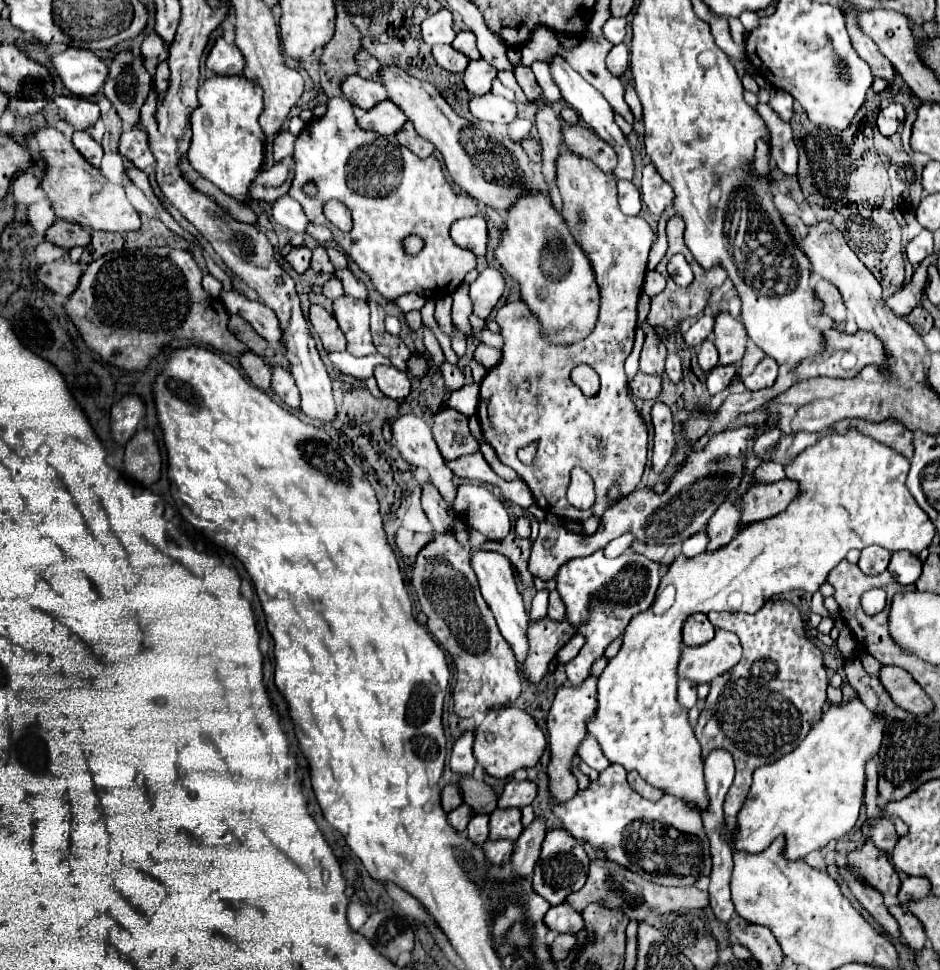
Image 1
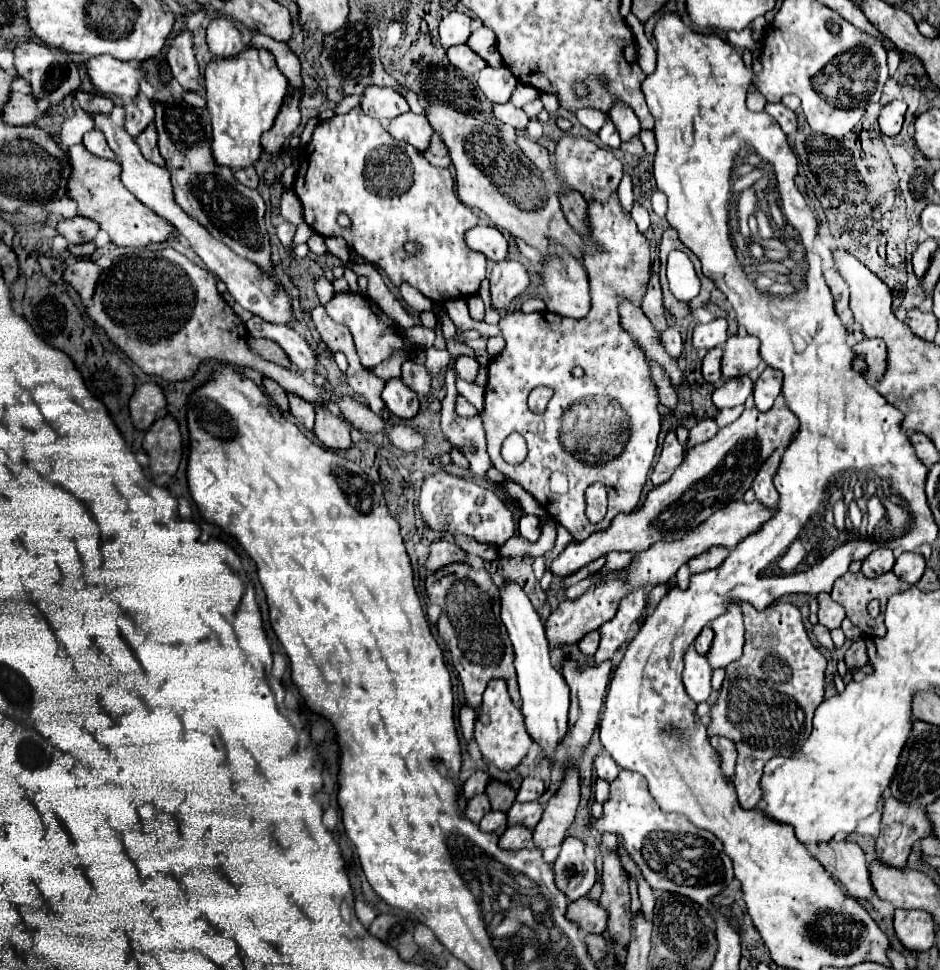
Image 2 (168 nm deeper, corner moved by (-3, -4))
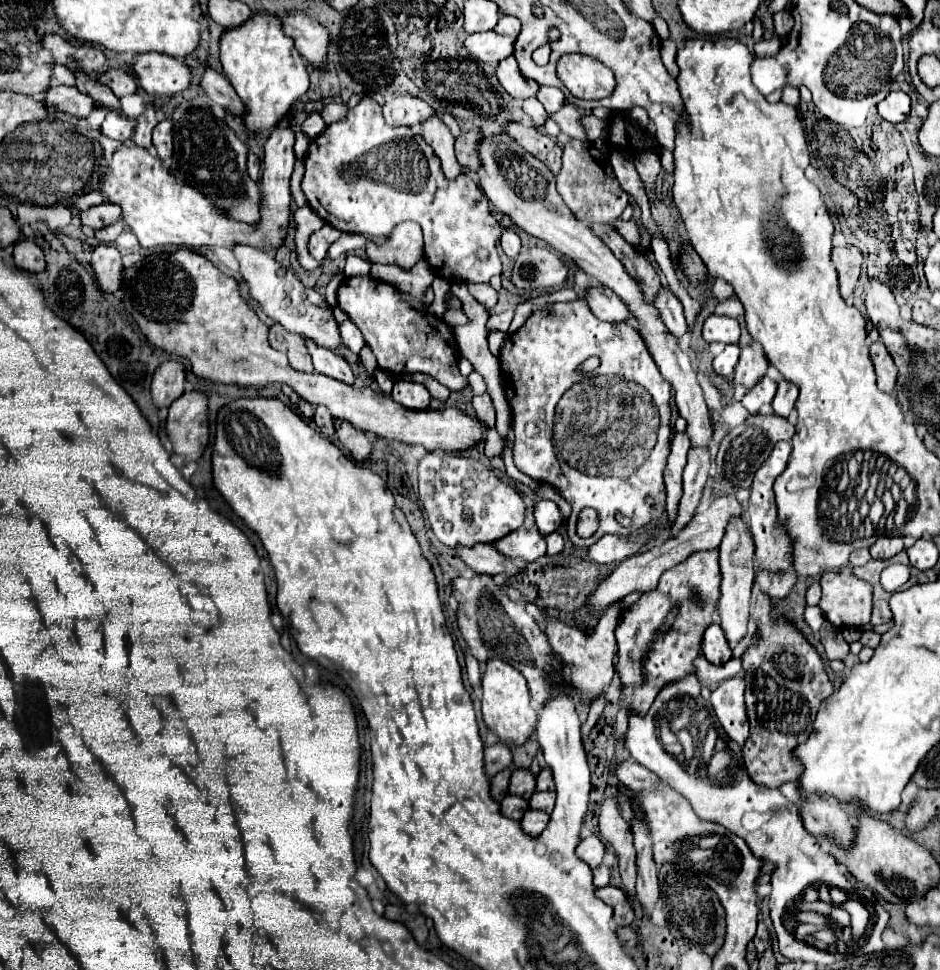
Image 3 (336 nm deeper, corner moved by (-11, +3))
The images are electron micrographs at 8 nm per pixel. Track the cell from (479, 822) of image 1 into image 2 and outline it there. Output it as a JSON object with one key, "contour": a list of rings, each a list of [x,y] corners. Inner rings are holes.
{"contour":[[[489,812],[479,822],[479,828],[483,832],[497,832],[501,836],[505,832],[505,828],[507,828],[507,814],[505,812]]]}

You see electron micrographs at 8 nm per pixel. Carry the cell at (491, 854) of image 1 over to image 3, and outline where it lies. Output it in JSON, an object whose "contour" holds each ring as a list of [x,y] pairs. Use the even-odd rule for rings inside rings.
{"contour":[[[529,809],[521,819],[523,831],[531,837],[539,837],[543,833],[543,829],[547,827],[547,823],[549,823],[549,815],[543,811],[533,811],[533,809]]]}

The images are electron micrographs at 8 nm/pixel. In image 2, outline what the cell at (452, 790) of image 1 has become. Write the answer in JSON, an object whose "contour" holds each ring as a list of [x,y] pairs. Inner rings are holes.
{"contour":[[[477,770],[463,786],[463,798],[465,800],[471,800],[473,796],[477,794],[483,794],[485,792],[485,786],[489,784],[491,780],[491,774],[489,772],[483,772],[483,770]]]}

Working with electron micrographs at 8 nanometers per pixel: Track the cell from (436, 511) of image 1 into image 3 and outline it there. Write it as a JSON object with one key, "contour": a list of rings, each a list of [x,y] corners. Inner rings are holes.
{"contour":[[[521,527],[517,531],[511,531],[507,537],[493,541],[491,545],[505,557],[521,561],[535,561],[537,557],[545,555],[545,539],[537,529]]]}

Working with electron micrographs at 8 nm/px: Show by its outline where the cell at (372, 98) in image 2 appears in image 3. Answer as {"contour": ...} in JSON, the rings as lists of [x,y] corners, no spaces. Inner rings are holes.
{"contour":[[[401,95],[389,103],[383,105],[383,117],[389,125],[415,125],[425,121],[435,113],[433,107],[429,107],[423,99],[413,95]]]}

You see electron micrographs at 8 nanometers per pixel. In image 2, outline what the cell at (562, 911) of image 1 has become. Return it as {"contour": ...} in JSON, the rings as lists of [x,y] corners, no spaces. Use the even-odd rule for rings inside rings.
{"contour":[[[587,896],[569,904],[567,918],[575,920],[579,928],[589,934],[603,934],[607,928],[607,912],[599,906],[597,900],[591,900]]]}

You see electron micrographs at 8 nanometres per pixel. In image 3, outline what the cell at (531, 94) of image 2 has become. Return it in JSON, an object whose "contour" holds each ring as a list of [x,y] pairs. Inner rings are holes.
{"contour":[[[541,87],[535,97],[543,103],[543,107],[545,107],[549,113],[559,111],[561,105],[565,103],[565,97],[563,97],[561,89],[557,89],[557,87]]]}

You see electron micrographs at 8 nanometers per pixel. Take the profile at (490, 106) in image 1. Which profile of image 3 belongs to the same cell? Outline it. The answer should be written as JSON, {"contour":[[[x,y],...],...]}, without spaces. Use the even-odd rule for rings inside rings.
{"contour":[[[535,97],[525,99],[523,105],[521,105],[521,109],[523,109],[531,119],[533,119],[533,123],[535,123],[537,127],[541,127],[541,125],[545,123],[545,119],[547,119],[547,111],[543,109],[543,105],[541,105]]]}

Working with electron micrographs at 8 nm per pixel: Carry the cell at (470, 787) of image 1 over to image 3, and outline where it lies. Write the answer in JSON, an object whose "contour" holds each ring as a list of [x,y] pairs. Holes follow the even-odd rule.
{"contour":[[[515,769],[509,779],[509,791],[521,799],[529,799],[535,793],[535,775],[527,769]]]}

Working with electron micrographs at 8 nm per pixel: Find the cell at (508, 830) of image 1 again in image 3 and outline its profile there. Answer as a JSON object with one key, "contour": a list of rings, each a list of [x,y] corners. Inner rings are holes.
{"contour":[[[533,793],[529,799],[529,809],[551,813],[553,805],[555,805],[555,793]]]}

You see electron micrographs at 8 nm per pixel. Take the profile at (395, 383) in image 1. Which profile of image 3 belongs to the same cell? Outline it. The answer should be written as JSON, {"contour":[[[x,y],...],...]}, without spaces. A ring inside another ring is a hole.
{"contour":[[[397,381],[393,385],[393,393],[391,393],[393,401],[397,401],[399,405],[407,407],[407,409],[427,409],[429,407],[429,391],[425,389],[425,385],[421,383],[411,383],[411,381]]]}

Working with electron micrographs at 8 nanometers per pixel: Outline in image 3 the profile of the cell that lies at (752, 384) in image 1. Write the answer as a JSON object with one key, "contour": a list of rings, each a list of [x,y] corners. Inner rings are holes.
{"contour":[[[779,379],[777,381],[777,393],[775,393],[773,401],[771,401],[773,411],[777,415],[781,415],[781,417],[787,417],[789,411],[793,409],[793,405],[795,405],[797,395],[799,395],[799,389],[795,387],[795,383],[785,381],[785,379]]]}

